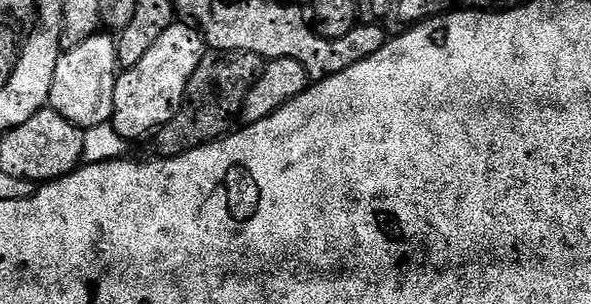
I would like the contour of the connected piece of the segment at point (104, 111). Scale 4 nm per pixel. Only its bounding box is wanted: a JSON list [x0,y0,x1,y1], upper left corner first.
[50,31,117,131]

